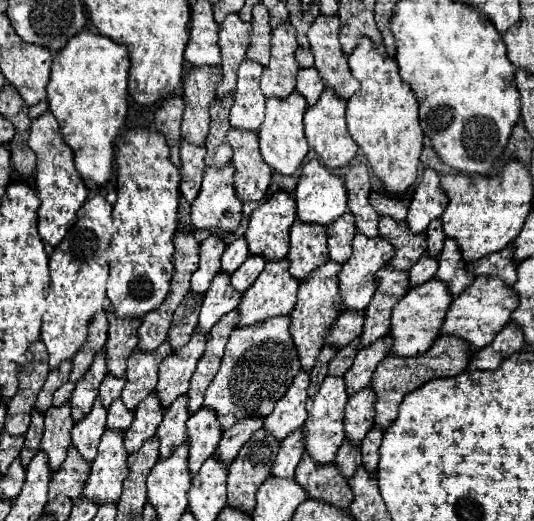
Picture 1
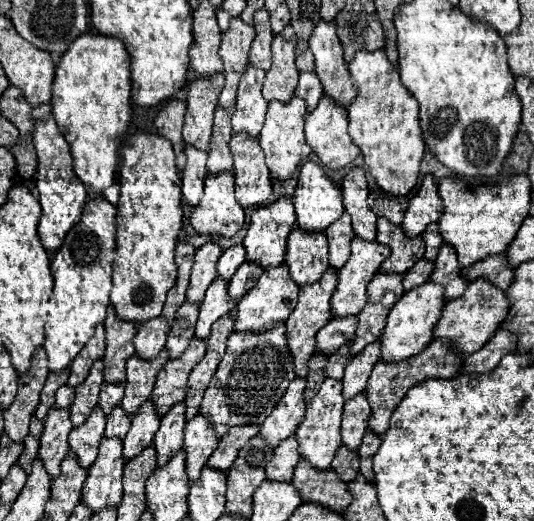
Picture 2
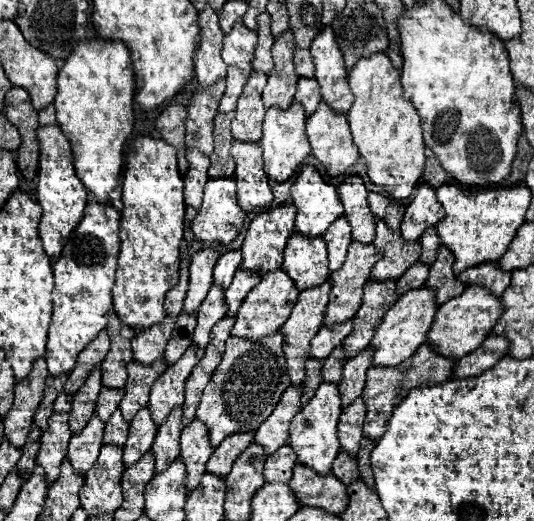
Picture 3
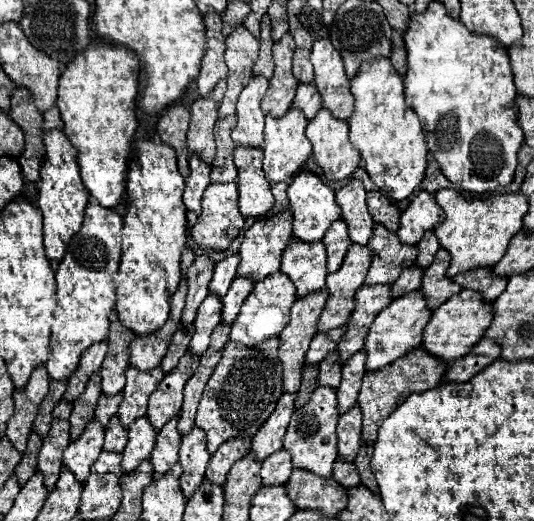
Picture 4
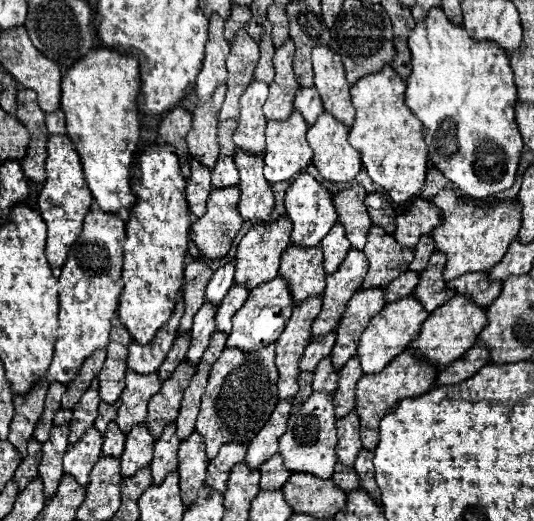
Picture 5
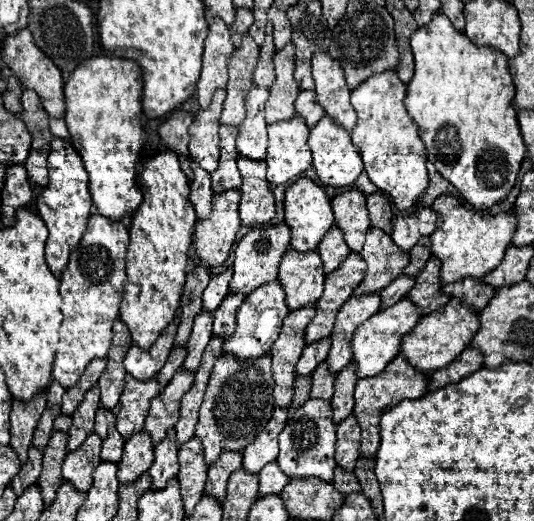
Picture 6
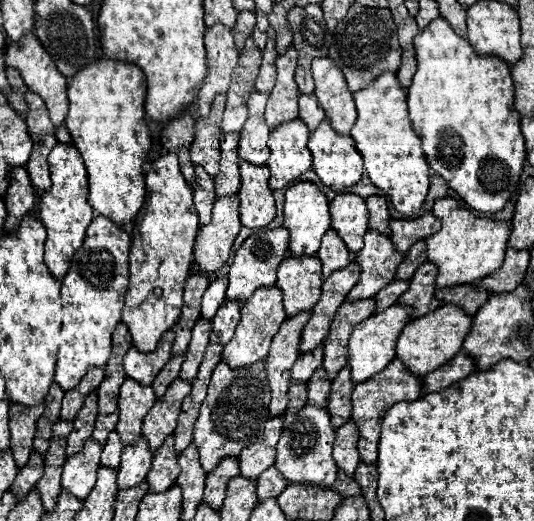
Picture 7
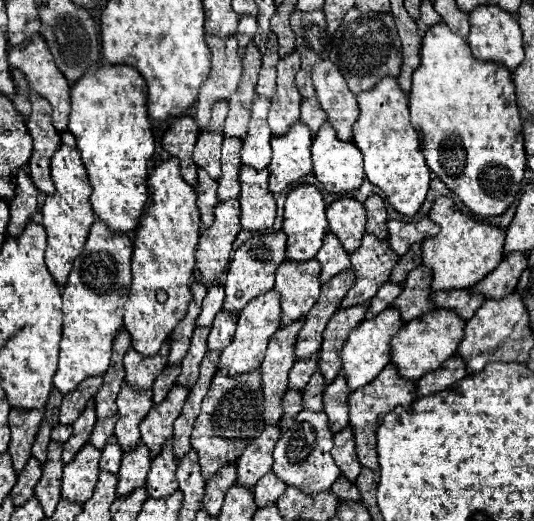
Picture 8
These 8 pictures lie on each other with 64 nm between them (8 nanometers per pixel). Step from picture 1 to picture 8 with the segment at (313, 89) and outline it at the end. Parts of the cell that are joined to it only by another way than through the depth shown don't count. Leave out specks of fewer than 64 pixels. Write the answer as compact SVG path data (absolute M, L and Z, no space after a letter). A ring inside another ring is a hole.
M304 98L300 110L302 110L300 122L306 124L312 130L312 134L316 134L318 128L326 122L326 112L320 108L320 104L318 104L316 98Z

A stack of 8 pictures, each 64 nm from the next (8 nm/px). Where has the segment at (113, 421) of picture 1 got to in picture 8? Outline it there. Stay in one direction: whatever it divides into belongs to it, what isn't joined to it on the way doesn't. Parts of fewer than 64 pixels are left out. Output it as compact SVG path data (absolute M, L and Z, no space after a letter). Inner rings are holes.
M110 436L108 444L102 448L102 458L100 458L100 470L106 470L106 472L118 472L120 468L120 460L122 460L122 448L118 446L118 440L116 436Z

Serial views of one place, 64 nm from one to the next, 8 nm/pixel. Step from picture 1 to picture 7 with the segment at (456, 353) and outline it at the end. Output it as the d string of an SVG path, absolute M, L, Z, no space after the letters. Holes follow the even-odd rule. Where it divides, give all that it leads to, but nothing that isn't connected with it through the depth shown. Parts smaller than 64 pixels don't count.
M398 358L392 360L376 376L368 378L362 384L356 384L356 388L352 392L352 420L356 422L356 426L360 430L358 452L360 452L362 462L366 462L366 464L376 462L376 450L378 450L378 440L380 440L380 426L378 424L380 424L384 412L390 410L398 402L412 402L412 400L418 400L420 396L422 396L422 378L408 372L408 368Z

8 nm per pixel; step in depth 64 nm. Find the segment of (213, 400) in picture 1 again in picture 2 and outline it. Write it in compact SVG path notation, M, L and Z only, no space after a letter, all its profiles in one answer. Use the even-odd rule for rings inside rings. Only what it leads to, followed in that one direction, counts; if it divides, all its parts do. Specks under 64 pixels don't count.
M276 322L266 332L232 332L228 338L226 354L218 364L212 382L206 388L200 404L200 414L212 420L216 436L222 438L232 426L262 424L274 410L288 384L296 378L294 362L288 350L288 338L284 322Z

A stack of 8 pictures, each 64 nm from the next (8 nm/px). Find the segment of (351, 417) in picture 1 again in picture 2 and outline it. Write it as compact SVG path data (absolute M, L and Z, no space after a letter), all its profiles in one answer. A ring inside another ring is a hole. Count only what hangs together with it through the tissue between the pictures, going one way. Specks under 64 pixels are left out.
M360 392L352 400L344 404L342 416L342 442L344 446L356 450L362 442L364 434L368 432L368 418L370 418L370 404L366 392Z

